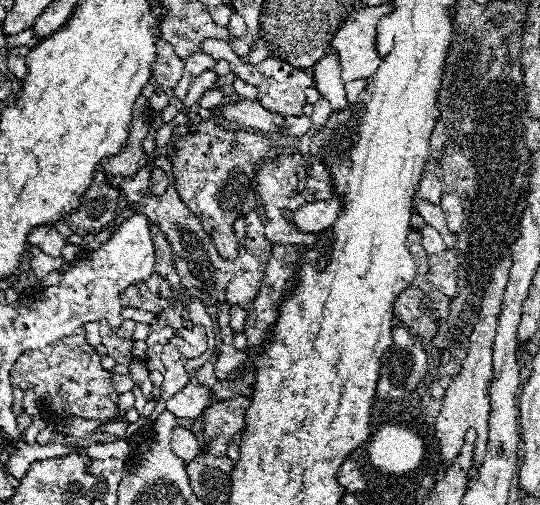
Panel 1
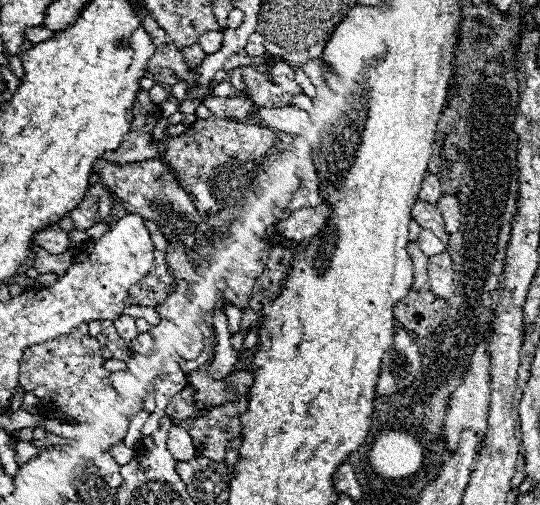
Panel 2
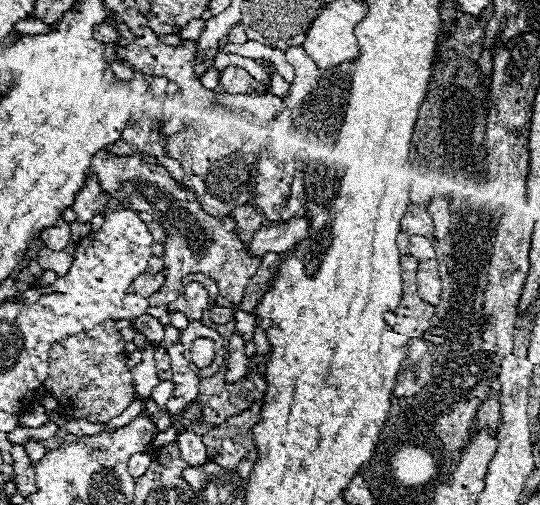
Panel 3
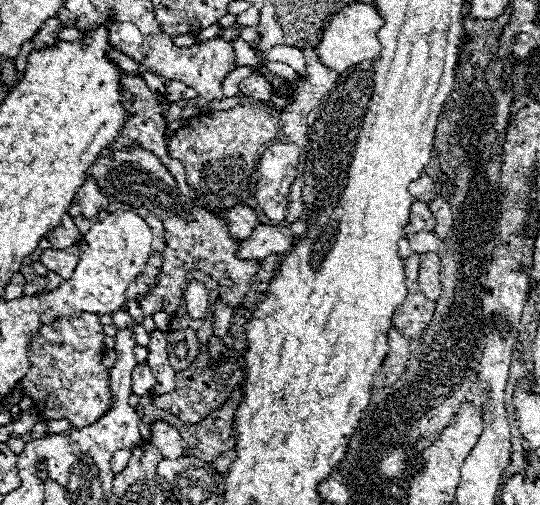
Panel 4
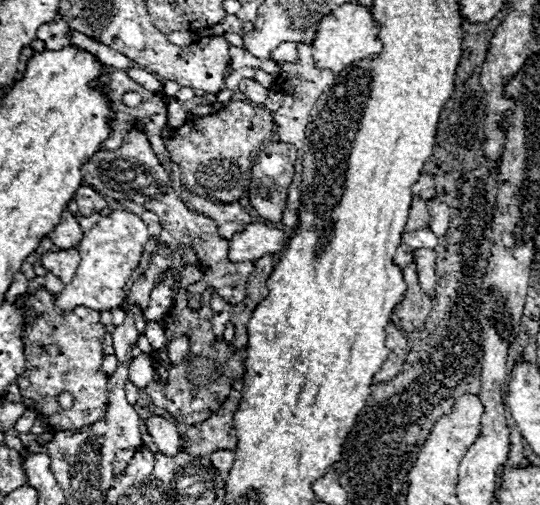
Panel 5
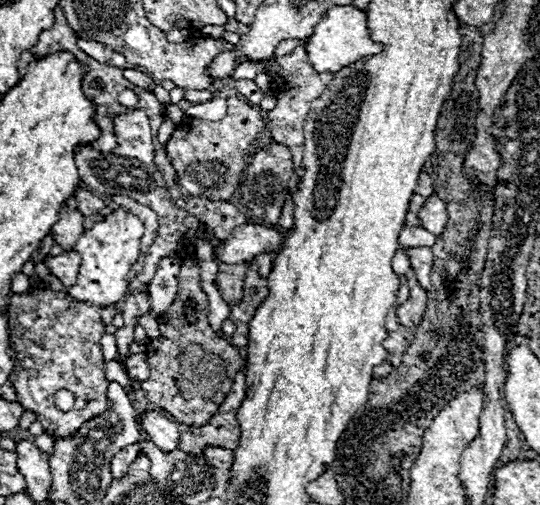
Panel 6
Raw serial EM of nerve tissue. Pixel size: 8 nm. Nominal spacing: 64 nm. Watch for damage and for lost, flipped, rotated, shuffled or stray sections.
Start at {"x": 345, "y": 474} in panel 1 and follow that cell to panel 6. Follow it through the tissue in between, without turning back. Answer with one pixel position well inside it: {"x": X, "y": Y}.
{"x": 325, "y": 491}

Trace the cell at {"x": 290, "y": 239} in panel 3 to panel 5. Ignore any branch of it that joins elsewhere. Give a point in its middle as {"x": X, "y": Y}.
{"x": 256, "y": 241}

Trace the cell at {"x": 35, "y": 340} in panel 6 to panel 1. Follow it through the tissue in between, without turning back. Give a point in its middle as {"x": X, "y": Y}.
{"x": 68, "y": 376}

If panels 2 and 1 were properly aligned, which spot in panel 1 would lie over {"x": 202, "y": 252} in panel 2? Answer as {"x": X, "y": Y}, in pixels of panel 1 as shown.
{"x": 200, "y": 255}

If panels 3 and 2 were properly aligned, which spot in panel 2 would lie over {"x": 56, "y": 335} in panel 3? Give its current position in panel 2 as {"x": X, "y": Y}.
{"x": 31, "y": 337}

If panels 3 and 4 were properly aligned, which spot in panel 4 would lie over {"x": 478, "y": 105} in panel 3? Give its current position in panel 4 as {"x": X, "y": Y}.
{"x": 498, "y": 109}

